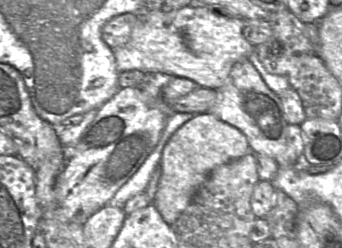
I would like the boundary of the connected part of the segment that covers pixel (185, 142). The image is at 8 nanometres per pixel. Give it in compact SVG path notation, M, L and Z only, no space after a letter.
M211 113L196 114L173 133L163 148L161 176L153 205L166 223L173 224L213 169L250 151L248 140L239 129Z

